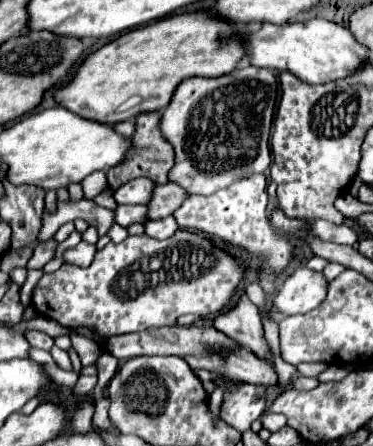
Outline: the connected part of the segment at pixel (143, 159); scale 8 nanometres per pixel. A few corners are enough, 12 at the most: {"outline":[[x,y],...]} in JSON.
{"outline":[[159,111],[135,117],[131,159],[107,171],[113,191],[137,177],[169,181],[173,147]]}

